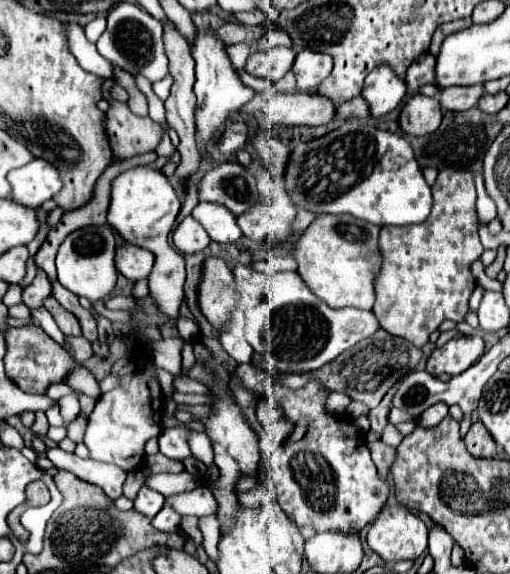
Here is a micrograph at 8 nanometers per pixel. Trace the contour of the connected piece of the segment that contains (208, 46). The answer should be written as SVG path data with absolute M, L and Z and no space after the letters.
M207 27L207 29L199 29L191 55L195 59L195 95L197 95L197 113L195 113L195 123L197 123L197 141L201 145L205 145L215 131L219 129L219 125L223 125L223 121L229 117L229 113L241 109L247 101L251 101L251 97L255 95L253 89L249 89L247 85L241 83L235 67L231 65L231 59L227 57L225 51L225 43L217 37L217 33Z

